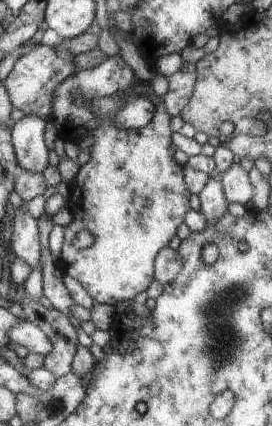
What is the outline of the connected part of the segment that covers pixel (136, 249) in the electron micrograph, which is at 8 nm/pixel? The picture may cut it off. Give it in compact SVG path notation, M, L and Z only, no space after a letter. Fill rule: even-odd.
M149 81L140 82L137 86L133 87L133 93L137 96L148 96L150 100L154 102L156 105L156 115L153 118L153 121L149 123L148 126L141 127L140 129L135 130L127 130L126 128L119 128L115 126L114 118L118 113L119 108L123 106L123 102L125 101L124 96L114 96L105 97L105 98L94 98L89 105L89 108L93 111L93 114L101 119L101 126L97 127L97 130L93 131L93 140L94 143L92 147L89 149L91 152L91 156L89 157L88 162L85 165L80 165L80 169L78 174L72 178L68 183L69 186L69 199L66 205L70 208L72 212L73 218L72 221L66 227L65 238L62 244L61 249L61 261L59 263L59 267L62 269L62 273L64 275L70 275L70 277L74 277L84 289L91 295L94 302L98 303L107 303L108 305L115 306L118 301L123 301L125 299L134 299L138 293L142 293L142 291L146 291L148 286L155 278L155 259L158 252L166 247L170 246L170 239L176 235L176 229L180 227L180 225L184 225L182 221L184 221L184 215L188 213L188 209L190 209L190 201L188 201L188 197L190 197L189 186L185 182L183 166L179 164L175 155L176 152L172 149L172 133L170 127L171 115L169 111L166 109L164 98L161 96L156 96L152 92L152 86L150 86ZM80 231L90 231L90 233L95 236L94 242L87 248L77 249L73 246L72 241L76 237L76 234Z

